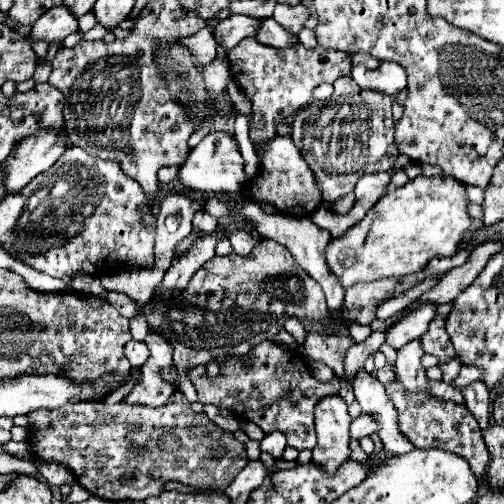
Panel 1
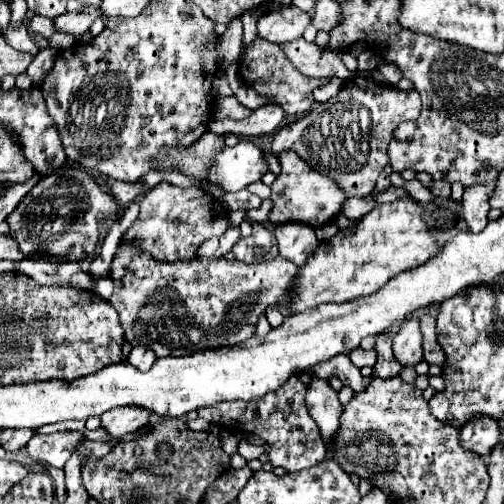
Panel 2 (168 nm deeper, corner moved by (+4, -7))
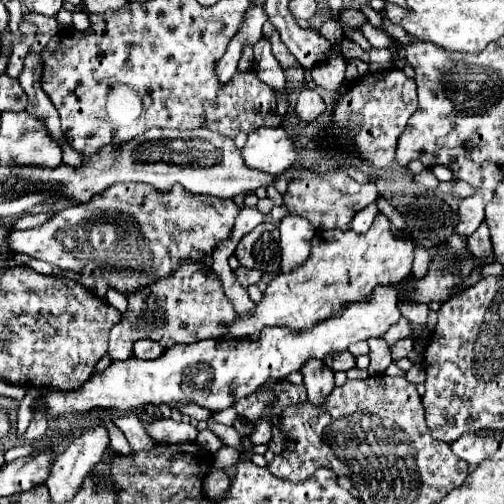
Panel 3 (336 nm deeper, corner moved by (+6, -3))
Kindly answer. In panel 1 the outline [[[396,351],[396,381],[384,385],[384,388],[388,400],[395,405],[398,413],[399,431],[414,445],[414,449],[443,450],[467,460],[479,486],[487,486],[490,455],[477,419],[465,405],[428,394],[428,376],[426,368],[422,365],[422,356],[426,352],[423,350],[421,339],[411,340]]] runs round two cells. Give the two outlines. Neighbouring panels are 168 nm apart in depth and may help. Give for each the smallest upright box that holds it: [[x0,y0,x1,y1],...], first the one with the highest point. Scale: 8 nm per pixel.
[[394,339,429,395],[384,381,490,487]]

